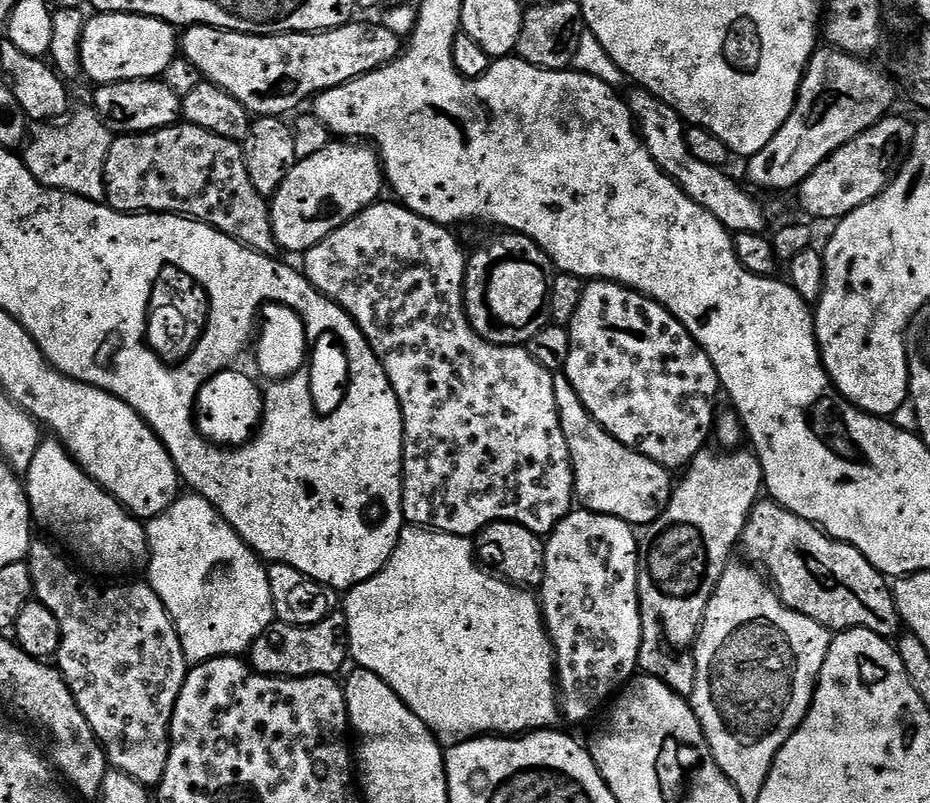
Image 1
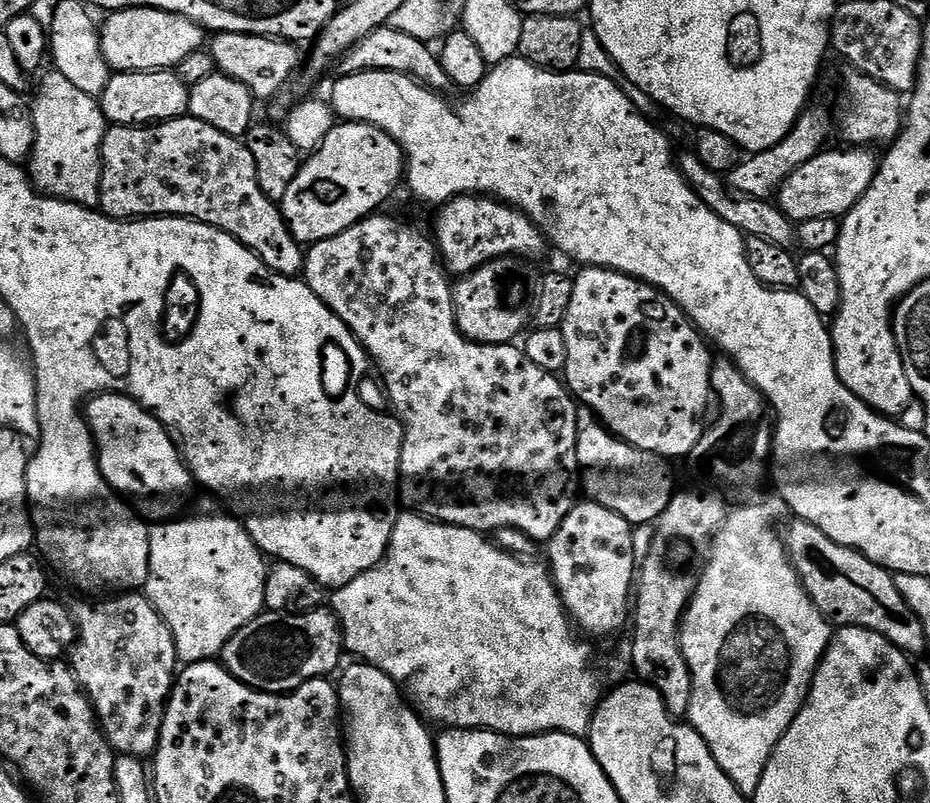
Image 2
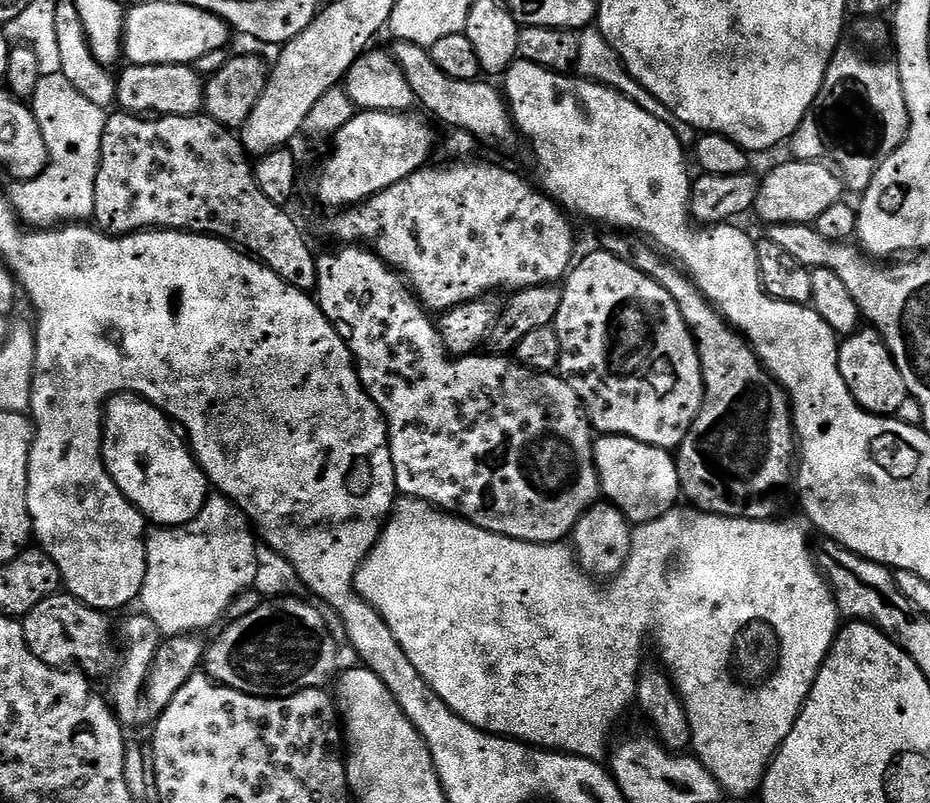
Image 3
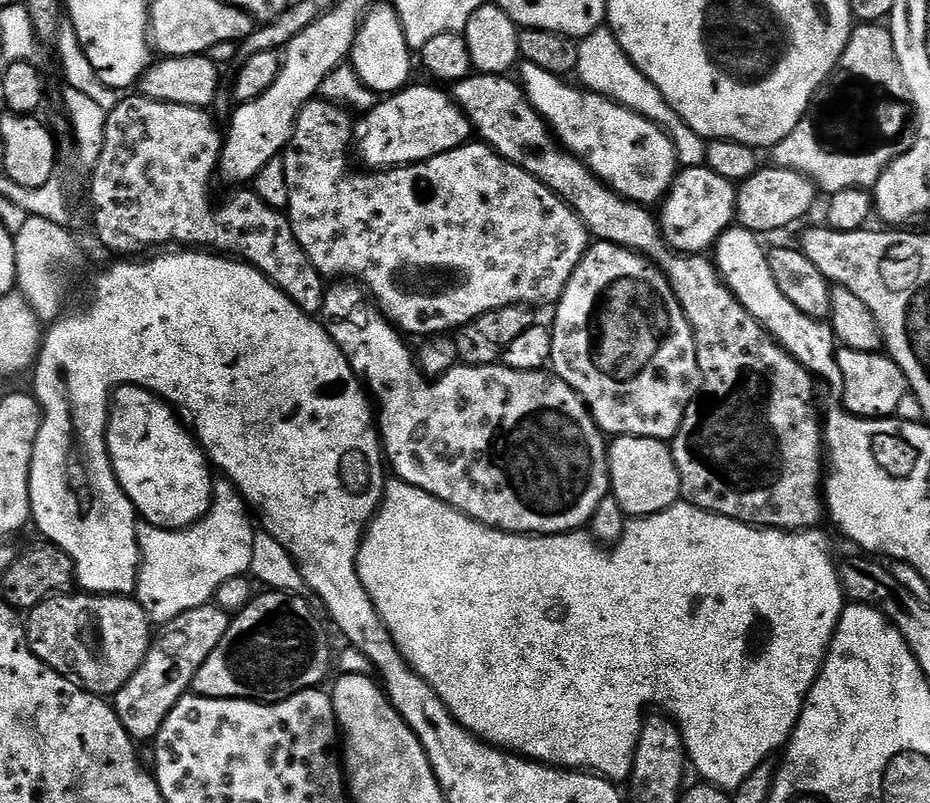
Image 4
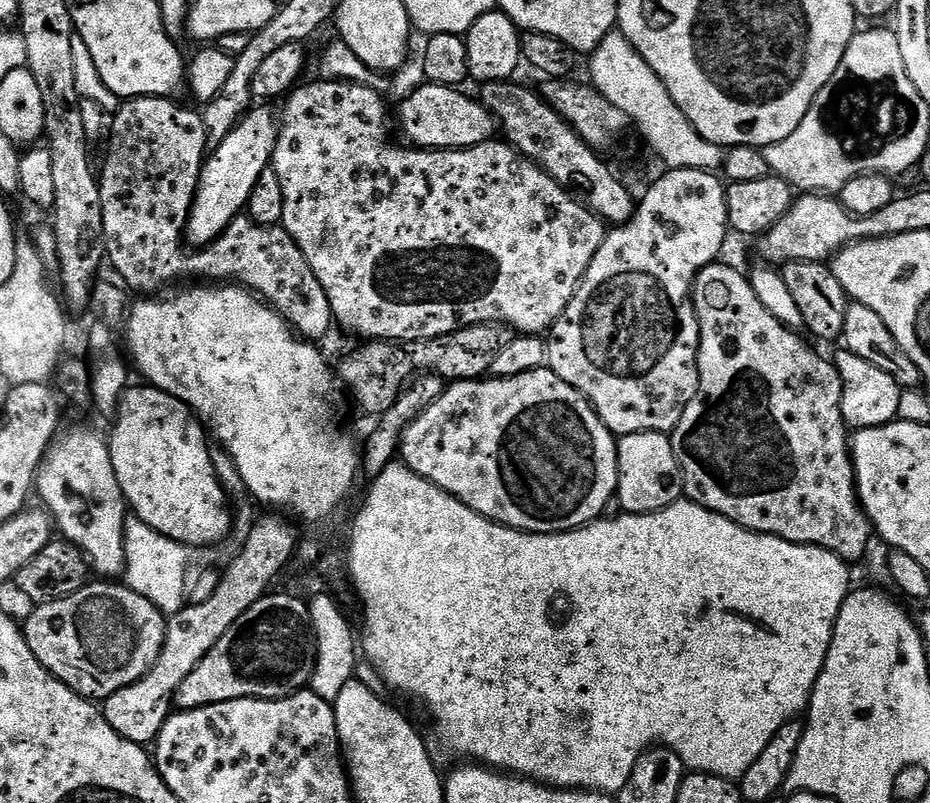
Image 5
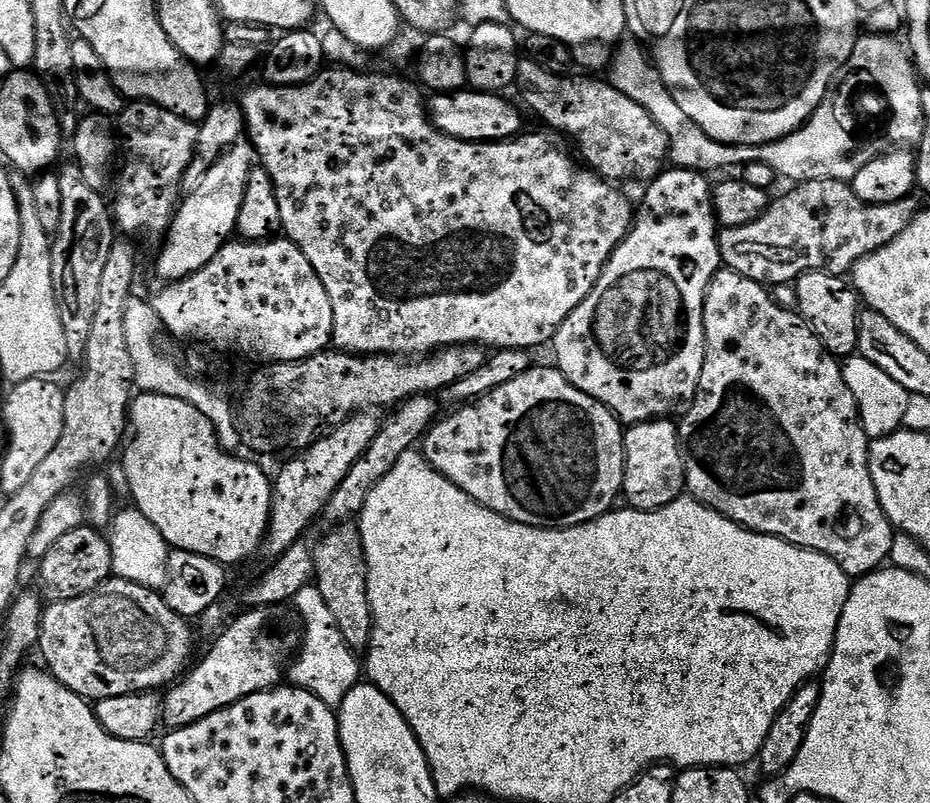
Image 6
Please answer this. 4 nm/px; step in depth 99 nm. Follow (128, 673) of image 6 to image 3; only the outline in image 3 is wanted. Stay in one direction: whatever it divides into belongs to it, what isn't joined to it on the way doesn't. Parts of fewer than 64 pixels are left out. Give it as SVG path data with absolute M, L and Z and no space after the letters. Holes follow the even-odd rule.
M57 594L46 598L46 602L38 602L38 606L23 617L22 623L28 649L42 662L57 670L72 666L72 663L81 664L89 677L107 677L118 663L114 624L108 620L111 619L99 608L86 606L73 596Z

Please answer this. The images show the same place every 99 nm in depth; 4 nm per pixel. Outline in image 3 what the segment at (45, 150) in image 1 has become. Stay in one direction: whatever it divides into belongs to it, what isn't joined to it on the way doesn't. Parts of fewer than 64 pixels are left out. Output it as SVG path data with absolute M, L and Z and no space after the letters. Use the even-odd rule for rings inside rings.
M62 72L46 74L40 77L38 86L34 86L34 94L30 101L34 118L38 118L38 126L42 129L42 138L46 138L48 151L48 165L38 178L33 180L17 180L7 185L8 199L12 202L12 209L25 225L36 230L43 230L53 226L63 226L69 222L88 222L94 217L94 186L98 178L100 165L100 151L102 150L102 134L108 121L105 109L90 102L85 95L70 84Z

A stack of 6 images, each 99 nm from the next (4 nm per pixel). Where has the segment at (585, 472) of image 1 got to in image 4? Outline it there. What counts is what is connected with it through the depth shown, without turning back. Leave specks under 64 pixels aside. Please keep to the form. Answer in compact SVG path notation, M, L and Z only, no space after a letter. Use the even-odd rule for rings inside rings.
M641 436L615 437L608 444L608 476L612 479L611 495L628 518L658 514L681 499L678 466L671 447L662 440Z

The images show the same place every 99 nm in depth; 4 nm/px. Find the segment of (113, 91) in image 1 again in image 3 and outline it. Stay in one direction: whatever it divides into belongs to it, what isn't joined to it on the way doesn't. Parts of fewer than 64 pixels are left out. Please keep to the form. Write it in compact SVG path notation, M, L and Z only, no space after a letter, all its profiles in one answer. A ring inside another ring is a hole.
M133 64L125 69L115 77L115 103L123 111L156 116L199 116L204 112L206 80L195 67L186 64Z

